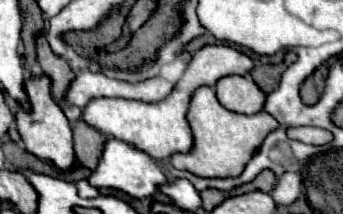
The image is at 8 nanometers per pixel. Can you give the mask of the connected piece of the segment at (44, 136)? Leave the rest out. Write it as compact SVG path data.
M31 76L25 80L23 90L27 92L29 100L29 110L17 108L17 130L25 142L25 148L35 154L41 160L51 160L57 168L67 170L75 162L73 154L73 140L71 140L71 126L69 120L65 118L63 110L53 102L51 90L49 90L49 78L47 76Z

